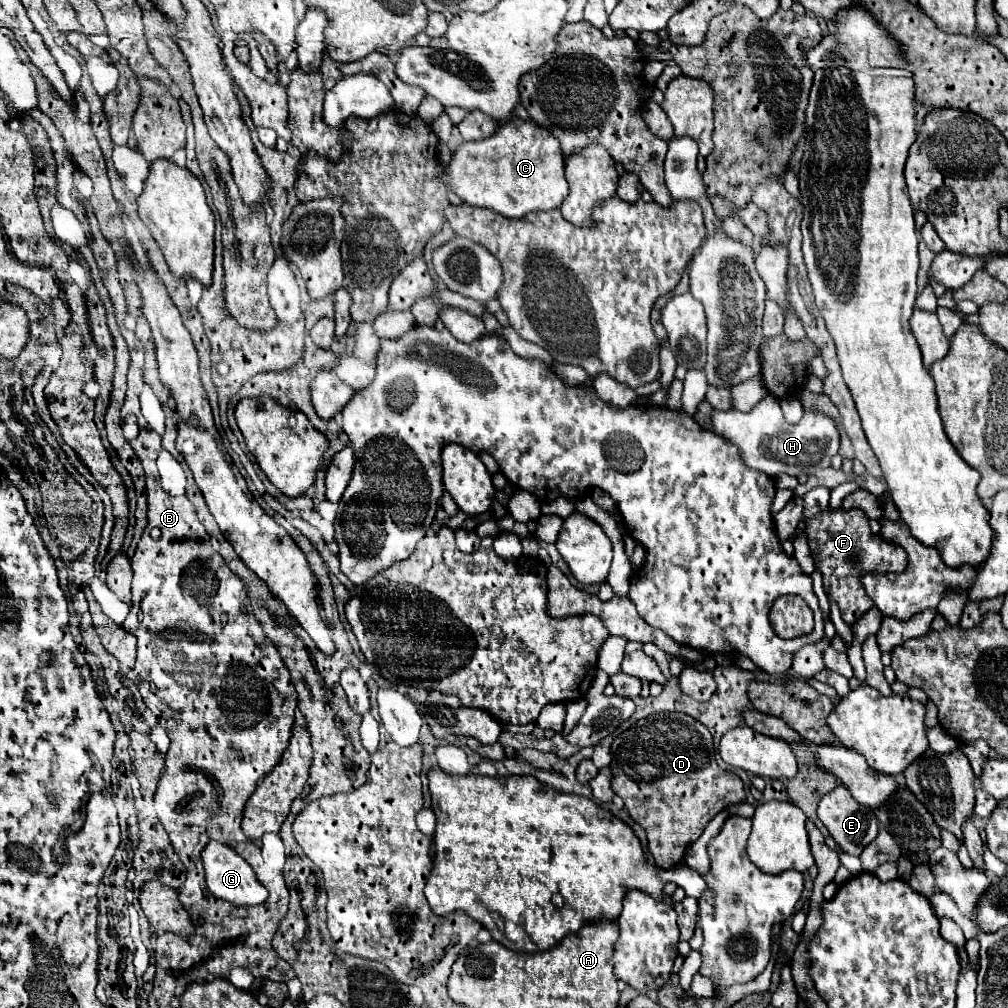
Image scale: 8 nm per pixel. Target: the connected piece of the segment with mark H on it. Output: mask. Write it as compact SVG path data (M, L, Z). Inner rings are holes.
M768 394L760 400L760 404L754 407L752 412L736 412L736 410L712 410L712 422L714 432L734 444L742 450L742 456L746 464L754 470L762 470L768 476L778 474L812 474L818 468L828 468L830 458L838 454L840 448L840 432L838 426L830 416L824 412L818 412L816 408L804 408L804 416L798 424L790 426L783 416L783 412L777 398ZM720 428L720 430L718 430Z

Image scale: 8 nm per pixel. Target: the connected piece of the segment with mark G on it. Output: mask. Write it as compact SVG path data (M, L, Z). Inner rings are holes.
M210 840L208 846L202 850L202 862L206 868L206 886L216 898L226 900L234 906L258 906L268 898L268 890L258 882L250 864L228 844Z

